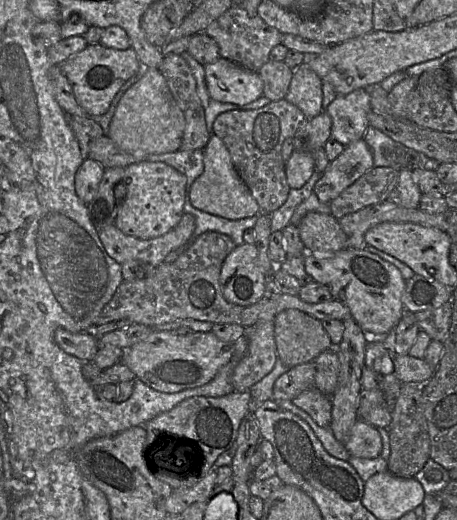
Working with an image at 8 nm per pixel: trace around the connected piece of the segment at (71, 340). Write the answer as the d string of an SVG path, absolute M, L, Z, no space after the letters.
M57 328L54 340L63 351L81 362L92 362L99 350L98 338L93 335L93 331L72 333L64 328Z

